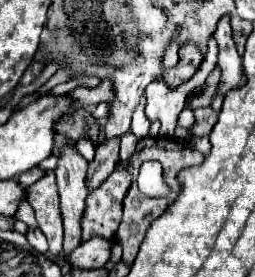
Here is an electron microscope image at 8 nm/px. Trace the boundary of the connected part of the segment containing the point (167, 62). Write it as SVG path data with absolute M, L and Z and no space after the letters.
M173 36L164 56L163 61L164 68L169 69L174 67L178 63L178 60L179 56L178 56L177 38Z

